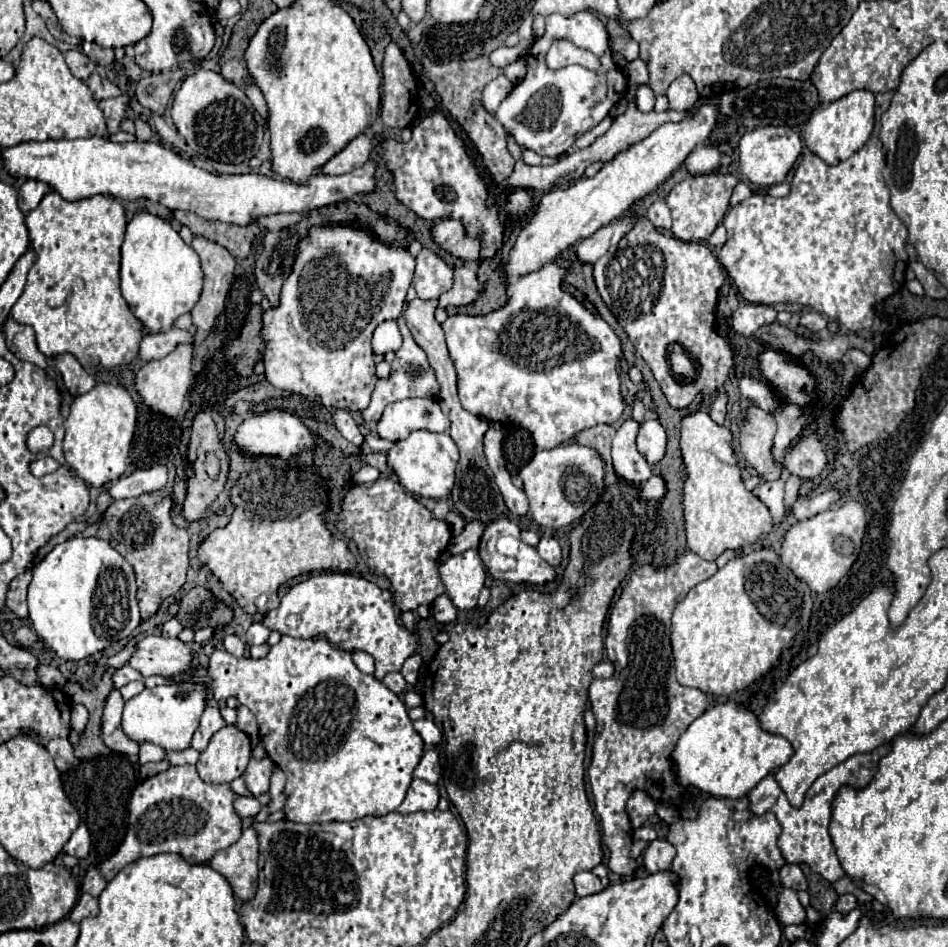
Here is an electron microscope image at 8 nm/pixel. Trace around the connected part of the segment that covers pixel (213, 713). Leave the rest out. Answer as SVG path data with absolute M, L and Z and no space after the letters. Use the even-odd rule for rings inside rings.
M208 705L206 711L204 711L204 715L202 715L202 719L200 719L200 727L196 729L190 745L192 745L194 749L198 749L198 751L204 751L206 745L208 745L208 741L210 741L210 737L212 737L216 731L220 731L224 725L226 725L226 723L224 723L224 719L222 719L222 715L220 715L220 709Z

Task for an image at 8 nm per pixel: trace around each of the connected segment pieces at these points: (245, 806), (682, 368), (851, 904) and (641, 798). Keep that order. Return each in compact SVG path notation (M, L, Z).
M250 795L250 797L240 797L236 803L234 803L234 807L236 807L236 813L242 817L242 819L246 819L246 817L256 817L258 813L260 813L260 809L262 809L262 805L260 805L260 801L254 797L254 795Z
M680 345L670 347L670 365L676 377L682 379L692 379L696 375L696 365L694 361L686 355L686 351Z
M840 895L838 903L836 903L836 911L848 913L848 911L852 911L854 907L858 907L858 899L856 899L854 895Z
M634 791L628 799L628 815L630 815L630 821L634 827L640 827L644 825L644 821L654 815L656 811L656 803L650 799L650 795L646 795L644 791Z

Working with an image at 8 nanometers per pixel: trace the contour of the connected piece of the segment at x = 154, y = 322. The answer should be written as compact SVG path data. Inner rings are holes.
M136 211L126 225L122 243L120 287L132 313L146 325L146 333L168 331L176 317L190 313L200 297L200 257L180 239L178 231L168 221L148 211Z

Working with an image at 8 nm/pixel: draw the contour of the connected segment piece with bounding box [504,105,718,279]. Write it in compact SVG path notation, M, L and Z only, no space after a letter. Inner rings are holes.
M702 105L692 117L688 117L684 121L678 121L678 123L664 123L650 137L646 137L644 141L632 145L630 149L626 149L622 153L618 153L594 177L582 177L574 185L570 185L568 189L552 189L552 191L544 193L534 217L522 229L522 233L518 235L512 251L508 253L508 259L504 263L504 277L508 277L508 279L510 277L522 277L522 275L538 271L542 265L554 261L560 253L570 249L576 241L594 235L600 227L620 219L636 201L652 195L666 179L672 177L672 173L684 163L684 159L690 155L690 151L698 143L704 143L708 139L710 131L716 123L716 117L718 117L718 107L716 105Z

